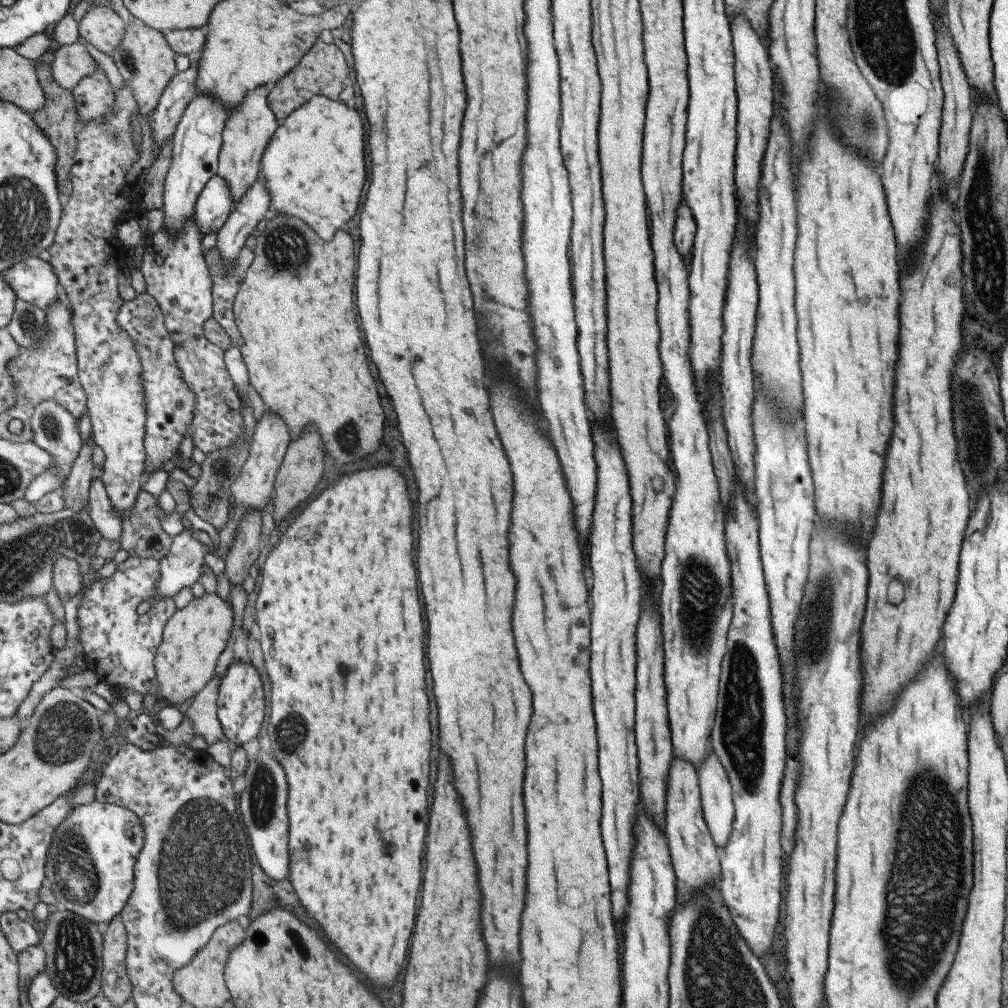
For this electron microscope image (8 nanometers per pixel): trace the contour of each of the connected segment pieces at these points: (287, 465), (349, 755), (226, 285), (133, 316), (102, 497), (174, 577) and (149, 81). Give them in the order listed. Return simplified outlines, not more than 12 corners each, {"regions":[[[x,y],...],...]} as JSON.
{"regions":[[[317,427],[286,445],[271,494],[276,526],[323,474]],[[339,476],[255,600],[289,880],[405,962],[429,720],[407,482]],[[243,246],[234,267],[224,269],[217,247],[205,250],[210,269],[213,317],[243,346],[234,323],[233,302],[252,261]],[[147,290],[119,324],[142,358],[147,474],[174,460],[198,398]],[[101,478],[92,480],[88,511],[103,538],[120,541],[123,519]],[[189,528],[160,559],[154,599],[171,598],[199,582],[207,548]],[[129,24],[111,54],[142,116],[178,73],[166,34]]]}

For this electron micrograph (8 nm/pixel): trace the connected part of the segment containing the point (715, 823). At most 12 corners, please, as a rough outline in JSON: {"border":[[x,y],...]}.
{"border":[[713,750],[697,775],[704,823],[724,848],[732,831],[730,782]]}

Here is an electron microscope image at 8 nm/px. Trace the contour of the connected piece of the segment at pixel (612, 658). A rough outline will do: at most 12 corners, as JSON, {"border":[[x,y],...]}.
{"border":[[593,428],[591,698],[611,914],[621,924],[639,780],[641,576],[611,430]]}

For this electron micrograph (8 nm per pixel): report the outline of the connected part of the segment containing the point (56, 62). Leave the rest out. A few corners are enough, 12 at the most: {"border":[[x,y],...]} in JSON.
{"border":[[61,46],[51,65],[58,83],[72,91],[99,71],[87,46]]}

